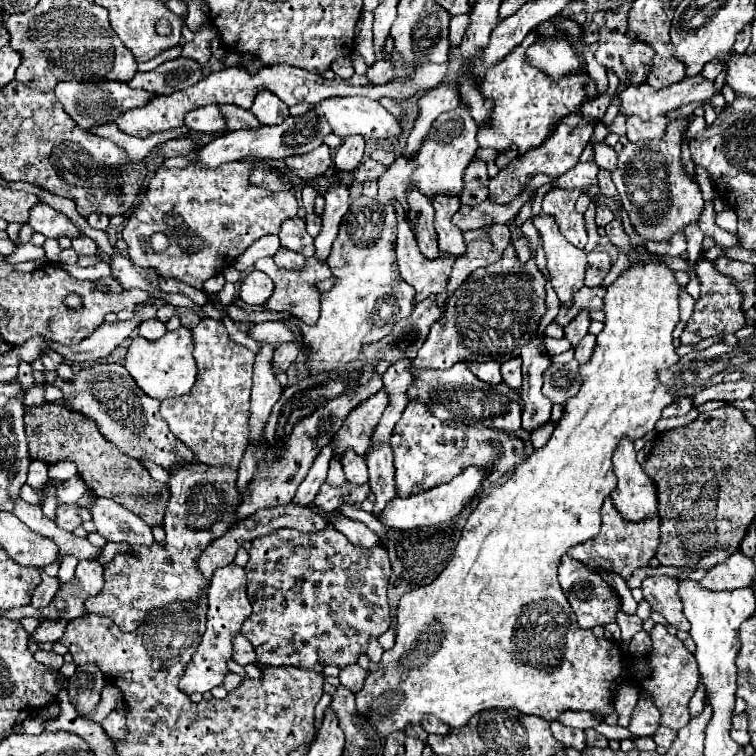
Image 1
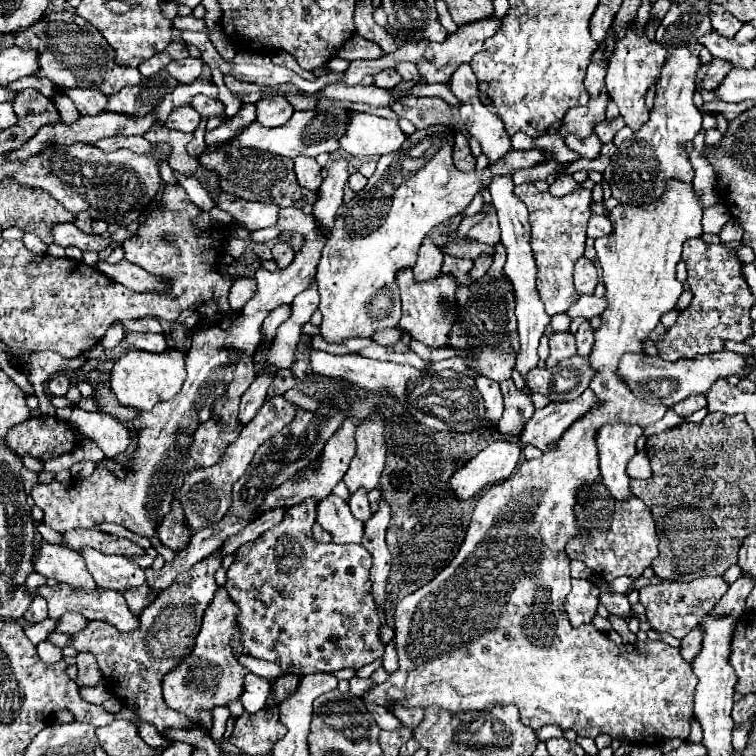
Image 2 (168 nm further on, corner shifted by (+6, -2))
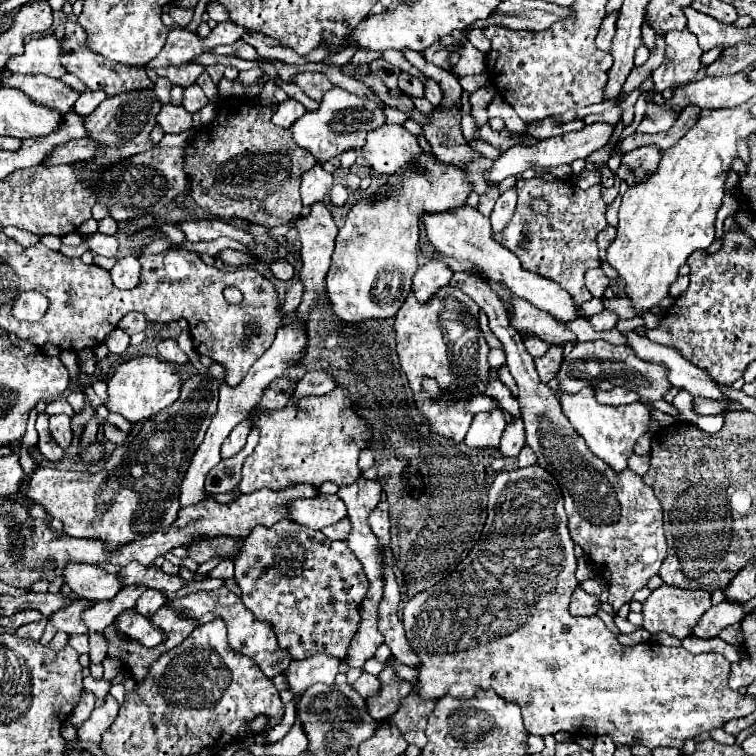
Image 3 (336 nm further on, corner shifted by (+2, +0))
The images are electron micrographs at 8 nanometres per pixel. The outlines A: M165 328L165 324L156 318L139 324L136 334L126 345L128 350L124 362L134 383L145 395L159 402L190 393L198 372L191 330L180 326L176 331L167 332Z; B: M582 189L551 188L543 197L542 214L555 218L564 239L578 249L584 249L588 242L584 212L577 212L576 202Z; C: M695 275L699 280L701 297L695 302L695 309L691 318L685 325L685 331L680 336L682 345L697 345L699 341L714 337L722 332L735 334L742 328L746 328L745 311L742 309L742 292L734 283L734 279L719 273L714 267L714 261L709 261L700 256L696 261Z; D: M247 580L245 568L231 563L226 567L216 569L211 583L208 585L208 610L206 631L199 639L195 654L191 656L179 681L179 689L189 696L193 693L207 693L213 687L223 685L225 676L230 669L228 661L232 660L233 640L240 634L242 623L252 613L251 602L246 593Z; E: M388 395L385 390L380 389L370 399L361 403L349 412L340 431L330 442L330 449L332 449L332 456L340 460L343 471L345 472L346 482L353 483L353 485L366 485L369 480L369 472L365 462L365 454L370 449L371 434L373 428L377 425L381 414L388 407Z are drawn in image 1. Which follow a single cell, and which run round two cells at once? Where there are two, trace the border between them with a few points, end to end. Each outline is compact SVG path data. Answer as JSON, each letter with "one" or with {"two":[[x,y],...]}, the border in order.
{"A":{"two":[[166,332],[155,340],[149,340],[136,334]]},"B":"one","C":"one","D":"one","E":{"two":[[363,456],[357,454],[352,449],[348,449],[341,456],[341,460]]}}

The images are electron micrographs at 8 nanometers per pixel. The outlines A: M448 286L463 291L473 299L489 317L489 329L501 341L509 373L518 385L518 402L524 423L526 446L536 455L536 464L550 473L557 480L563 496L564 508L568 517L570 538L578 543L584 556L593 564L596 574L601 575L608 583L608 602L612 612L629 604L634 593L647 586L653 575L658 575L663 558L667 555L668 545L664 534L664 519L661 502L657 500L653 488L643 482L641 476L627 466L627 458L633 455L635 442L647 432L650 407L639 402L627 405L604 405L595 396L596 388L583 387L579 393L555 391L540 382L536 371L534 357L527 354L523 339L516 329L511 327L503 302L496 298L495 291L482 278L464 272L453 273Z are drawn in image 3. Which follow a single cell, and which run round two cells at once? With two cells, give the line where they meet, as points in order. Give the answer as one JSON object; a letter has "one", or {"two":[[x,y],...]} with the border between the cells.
{"A":{"two":[[557,391],[562,412],[583,441],[616,471],[627,468]]}}

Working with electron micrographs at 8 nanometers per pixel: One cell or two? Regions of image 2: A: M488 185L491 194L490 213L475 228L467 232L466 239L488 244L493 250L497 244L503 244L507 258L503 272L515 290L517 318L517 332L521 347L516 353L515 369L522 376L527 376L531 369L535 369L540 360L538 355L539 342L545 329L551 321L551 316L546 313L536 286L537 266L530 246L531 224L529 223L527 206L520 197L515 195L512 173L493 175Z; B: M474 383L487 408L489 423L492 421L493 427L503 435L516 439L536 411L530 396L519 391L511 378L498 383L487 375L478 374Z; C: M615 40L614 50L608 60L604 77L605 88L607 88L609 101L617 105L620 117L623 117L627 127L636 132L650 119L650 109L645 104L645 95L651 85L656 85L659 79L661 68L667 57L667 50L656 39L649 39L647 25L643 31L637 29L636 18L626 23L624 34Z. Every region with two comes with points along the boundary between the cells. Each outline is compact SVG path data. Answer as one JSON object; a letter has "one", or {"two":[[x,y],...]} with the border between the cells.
{"A":{"two":[[491,205],[499,225],[500,243]]},"B":{"two":[[500,383],[499,388],[502,396],[503,410],[496,426]]},"C":"one"}

